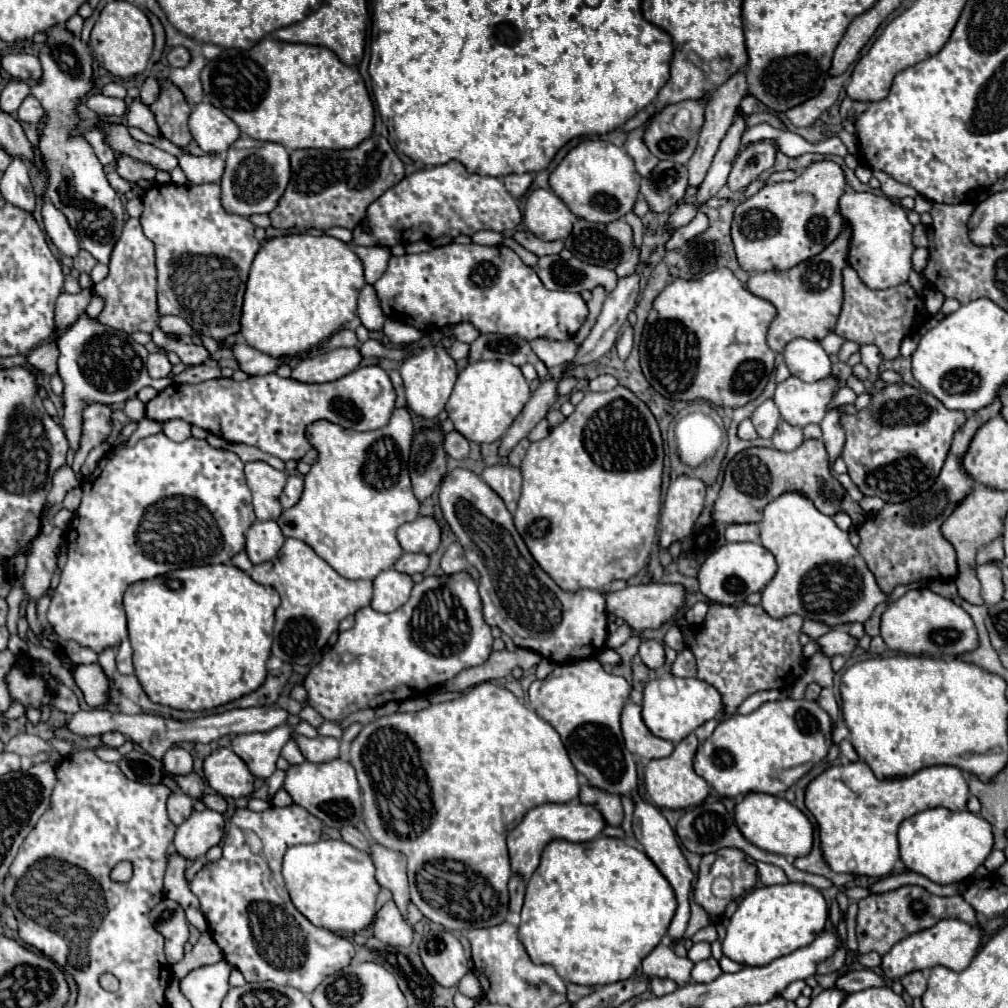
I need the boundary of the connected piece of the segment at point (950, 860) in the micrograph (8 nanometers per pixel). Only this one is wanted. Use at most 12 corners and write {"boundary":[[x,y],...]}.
{"boundary":[[932,808],[898,830],[900,858],[962,882],[992,850],[990,824]]}

